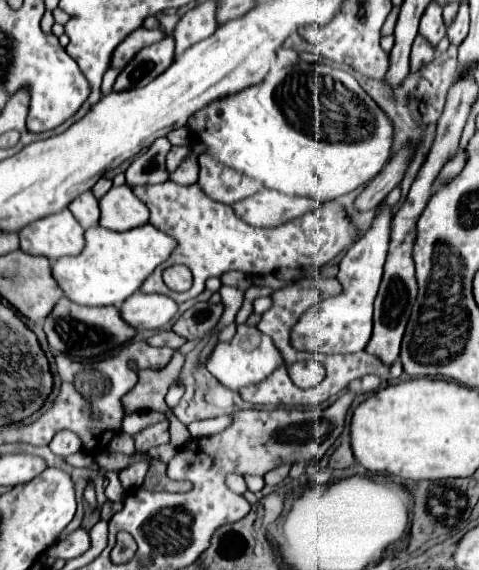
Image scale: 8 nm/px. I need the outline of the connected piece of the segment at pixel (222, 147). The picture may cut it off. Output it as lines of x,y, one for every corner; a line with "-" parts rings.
307,61
271,69
259,85
209,103
187,121
187,129
191,135
199,137
205,145
205,153
219,163
243,171
269,189
287,195
309,195
317,201
331,201
373,179
389,157
393,137
391,121
359,87
351,73

